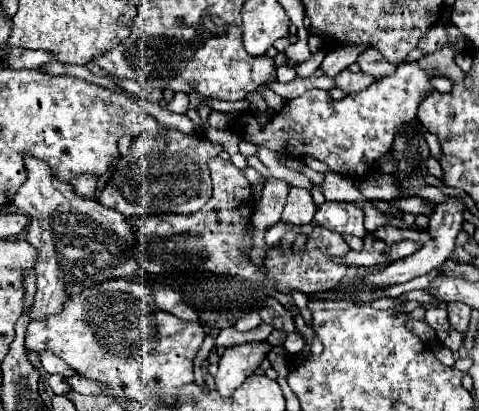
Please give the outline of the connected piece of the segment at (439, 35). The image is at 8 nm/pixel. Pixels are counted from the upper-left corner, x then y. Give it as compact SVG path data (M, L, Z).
M435 24L417 44L417 50L421 50L423 54L431 54L439 48L443 48L447 42L447 32L443 28L443 24Z

